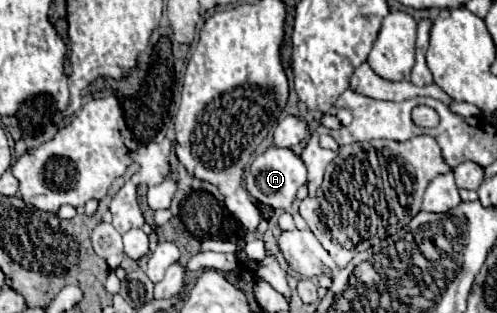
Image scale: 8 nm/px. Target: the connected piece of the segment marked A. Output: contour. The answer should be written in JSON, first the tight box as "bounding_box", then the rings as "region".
{"bounding_box":[245,145,307,209],"region":[[[271,145],[265,153],[261,153],[253,159],[245,181],[247,181],[247,191],[253,199],[257,199],[259,203],[269,205],[273,209],[287,209],[293,203],[297,189],[301,185],[305,185],[307,171],[305,171],[301,157],[295,155],[291,149],[281,149],[277,145]]]}

